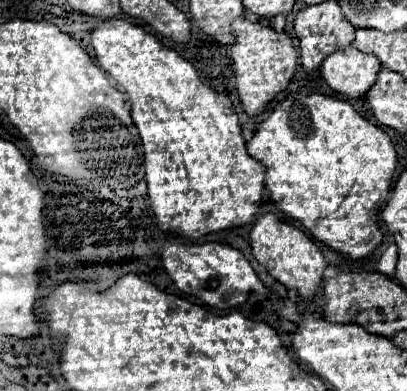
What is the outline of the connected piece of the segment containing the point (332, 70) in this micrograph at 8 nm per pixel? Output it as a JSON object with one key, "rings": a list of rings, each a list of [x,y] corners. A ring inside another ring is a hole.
{"rings":[[[347,45],[335,49],[329,57],[325,57],[319,71],[333,91],[355,99],[363,97],[369,91],[369,87],[377,79],[379,69],[381,63],[377,61],[377,57],[361,53],[353,45]]]}

